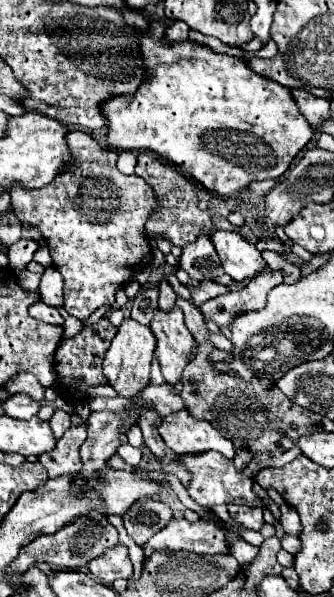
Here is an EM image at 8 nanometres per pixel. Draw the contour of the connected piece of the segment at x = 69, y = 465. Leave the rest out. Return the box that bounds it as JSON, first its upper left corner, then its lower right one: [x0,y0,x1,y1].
[38,428,86,476]

